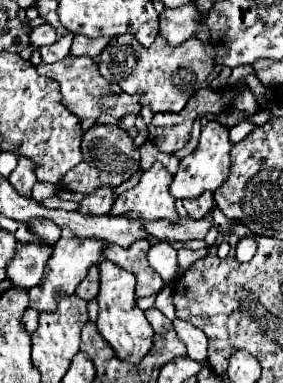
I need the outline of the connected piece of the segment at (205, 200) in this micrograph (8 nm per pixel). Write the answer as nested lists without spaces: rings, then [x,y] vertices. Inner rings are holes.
[[[205,193],[205,195],[201,195],[201,199],[193,199],[193,201],[185,199],[183,207],[187,209],[187,215],[191,219],[201,219],[201,217],[205,217],[215,207],[215,201],[213,201],[213,195]]]

